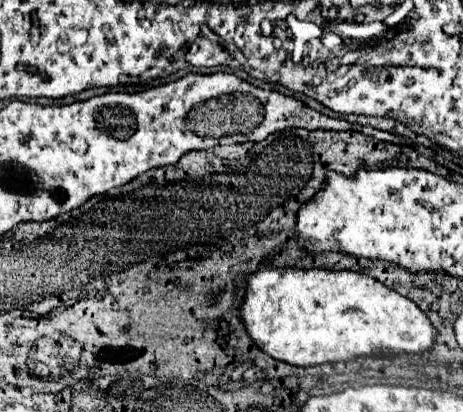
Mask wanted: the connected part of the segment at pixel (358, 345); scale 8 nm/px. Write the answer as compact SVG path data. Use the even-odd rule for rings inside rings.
M261 268L247 278L247 292L243 296L239 316L259 350L267 352L275 360L303 368L337 360L353 360L369 354L383 356L399 352L425 352L437 338L437 330L431 326L429 318L409 298L389 290L385 284L367 274L351 270Z

